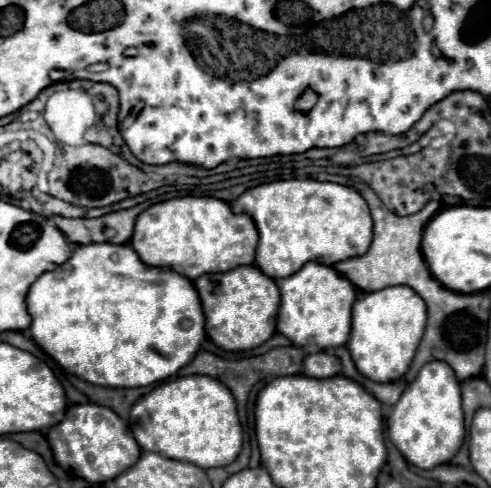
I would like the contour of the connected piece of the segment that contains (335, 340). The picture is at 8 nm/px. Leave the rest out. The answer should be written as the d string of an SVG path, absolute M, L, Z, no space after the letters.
M308 261L308 265L304 265L294 275L280 279L278 285L280 285L280 293L282 293L282 303L280 303L280 311L278 311L278 331L282 335L286 335L294 345L304 345L308 339L314 339L322 349L346 345L346 341L350 337L352 303L356 301L356 289L346 277L340 277L340 273L336 273L336 269L332 269L328 265Z

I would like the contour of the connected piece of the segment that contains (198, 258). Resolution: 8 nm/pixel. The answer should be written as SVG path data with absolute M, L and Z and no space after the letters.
M189 195L146 209L136 221L130 243L146 265L170 267L188 279L198 279L204 273L220 273L238 265L252 265L258 231L252 217L246 213L232 213L226 201Z

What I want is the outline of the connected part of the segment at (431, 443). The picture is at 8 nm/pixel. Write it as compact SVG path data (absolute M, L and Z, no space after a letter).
M444 361L426 363L416 379L406 387L400 401L392 407L386 419L388 437L406 457L408 463L420 469L432 469L448 463L464 443L464 413L460 397L460 381L452 373L452 367Z

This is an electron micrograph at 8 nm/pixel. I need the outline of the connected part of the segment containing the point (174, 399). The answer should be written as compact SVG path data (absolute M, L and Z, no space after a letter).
M208 375L178 377L154 387L130 411L130 429L144 451L194 463L202 469L230 465L242 449L242 427L230 389Z

